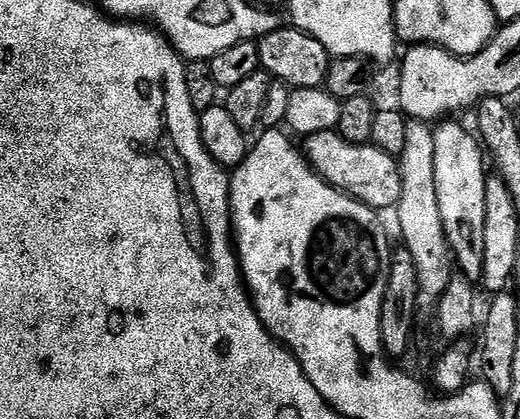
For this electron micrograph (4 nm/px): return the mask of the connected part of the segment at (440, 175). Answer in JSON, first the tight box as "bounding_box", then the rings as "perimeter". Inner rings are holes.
{"bounding_box":[434,119,489,279],"perimeter":[[[444,119],[435,126],[434,133],[434,179],[438,191],[438,207],[442,215],[444,232],[447,233],[451,248],[459,258],[461,270],[474,279],[483,278],[484,266],[479,256],[464,257],[473,245],[476,251],[484,248],[484,220],[486,219],[486,183],[489,170],[484,170],[486,153],[471,128],[459,125],[459,120]],[[460,257],[464,257],[460,261]],[[461,265],[461,267],[460,267]]]}

